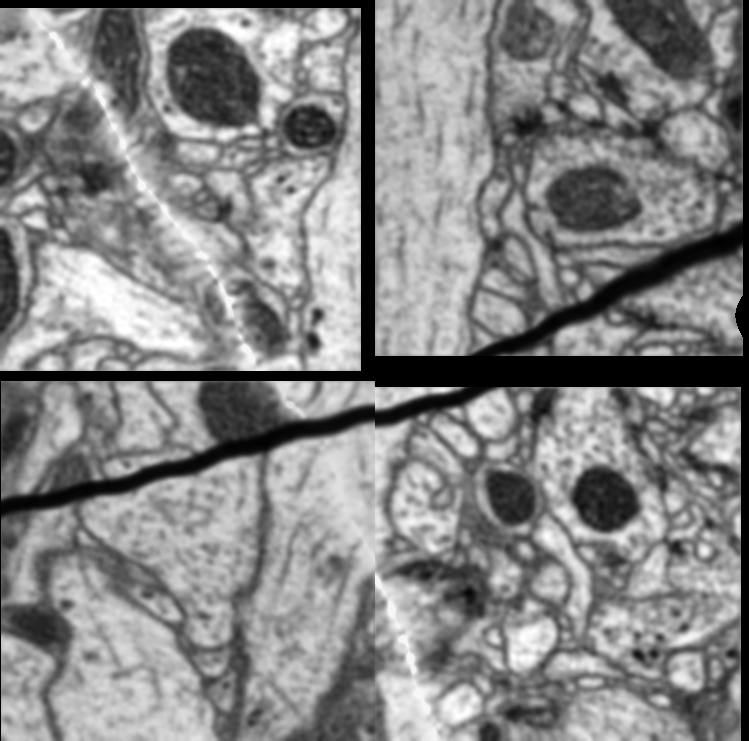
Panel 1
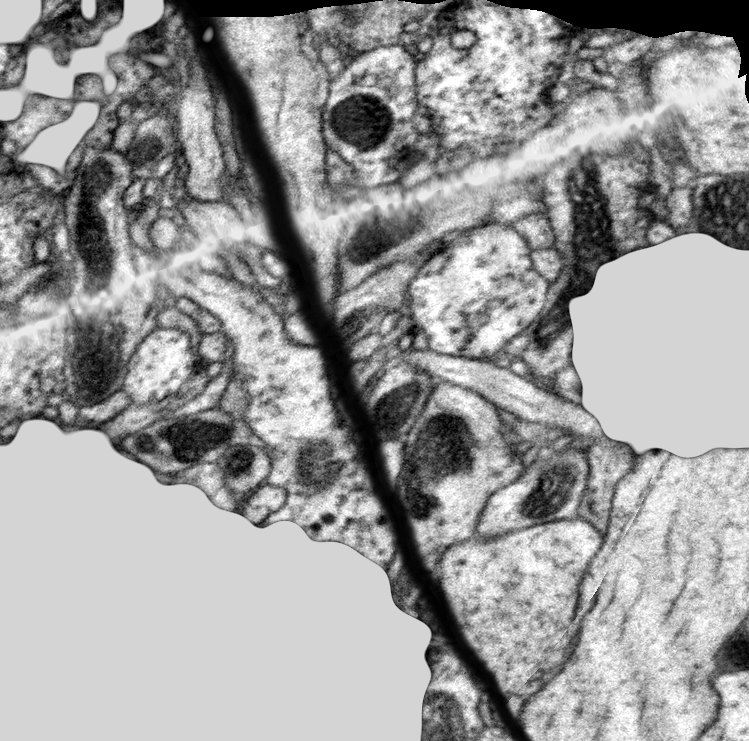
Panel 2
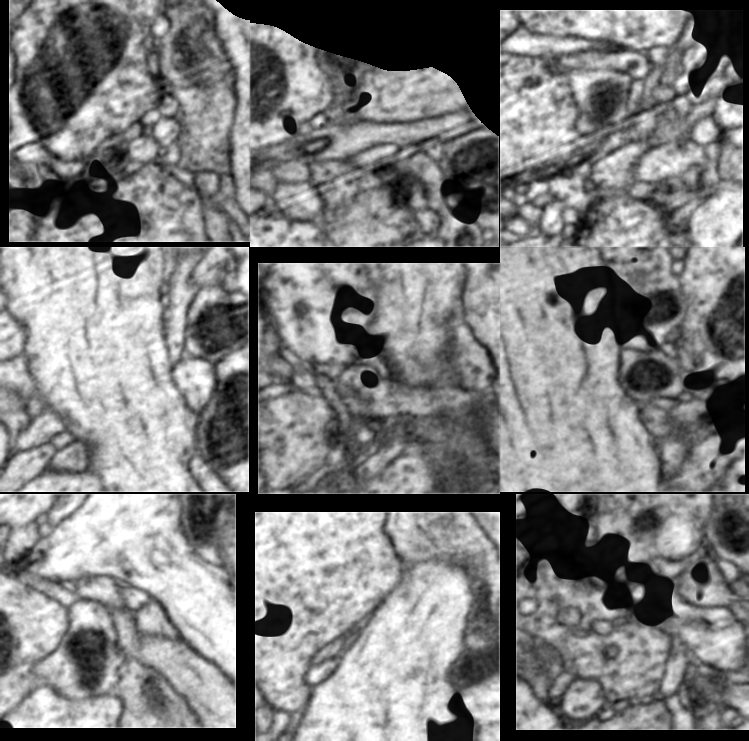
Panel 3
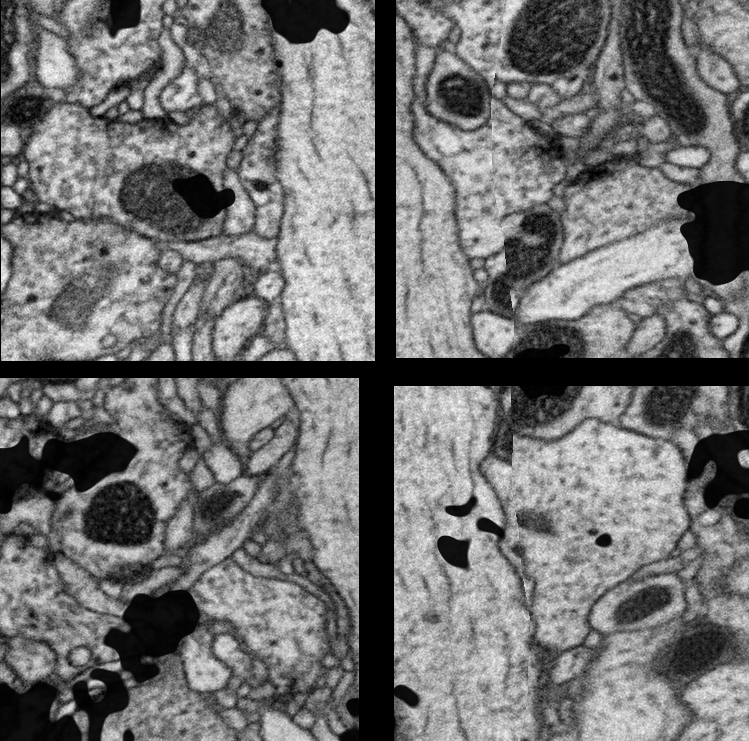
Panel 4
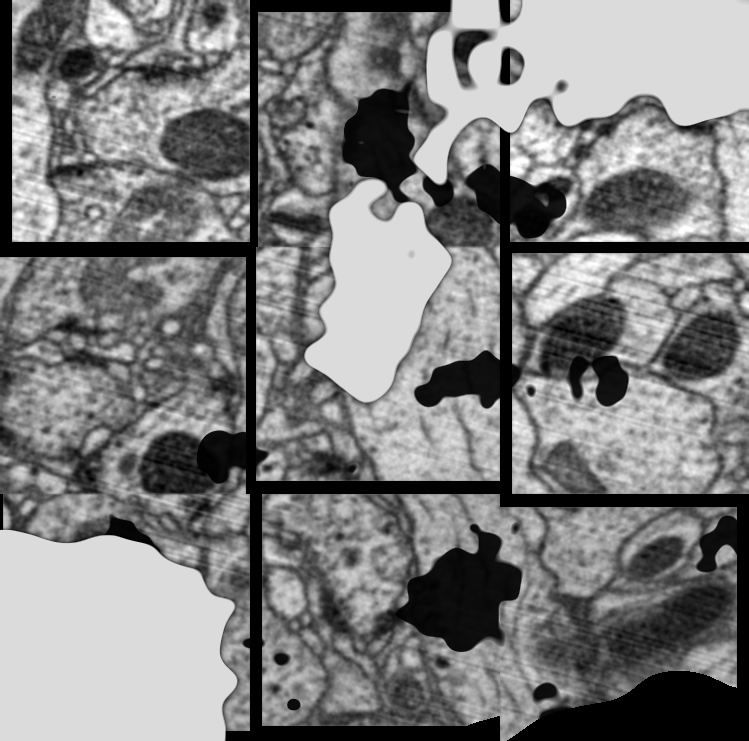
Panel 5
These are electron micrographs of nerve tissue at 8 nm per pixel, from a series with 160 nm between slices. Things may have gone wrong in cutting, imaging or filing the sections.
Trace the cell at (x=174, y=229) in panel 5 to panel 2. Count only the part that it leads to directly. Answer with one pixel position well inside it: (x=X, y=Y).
(x=0, y=364)

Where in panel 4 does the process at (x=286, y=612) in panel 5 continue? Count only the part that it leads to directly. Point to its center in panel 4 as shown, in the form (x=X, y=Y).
(x=205, y=672)

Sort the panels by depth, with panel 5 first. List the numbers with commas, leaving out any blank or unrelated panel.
5, 4, 1, 3, 2

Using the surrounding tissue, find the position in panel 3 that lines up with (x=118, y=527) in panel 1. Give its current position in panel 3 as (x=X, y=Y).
(x=376, y=580)

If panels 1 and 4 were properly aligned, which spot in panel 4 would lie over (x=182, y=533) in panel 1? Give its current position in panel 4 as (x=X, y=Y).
(x=575, y=549)

